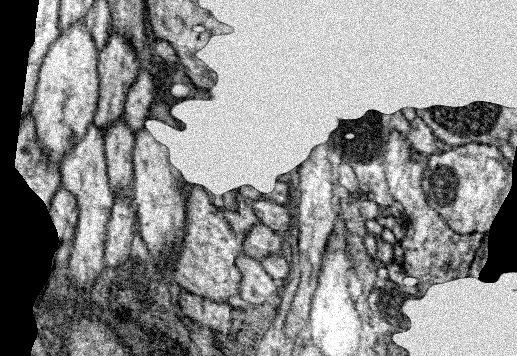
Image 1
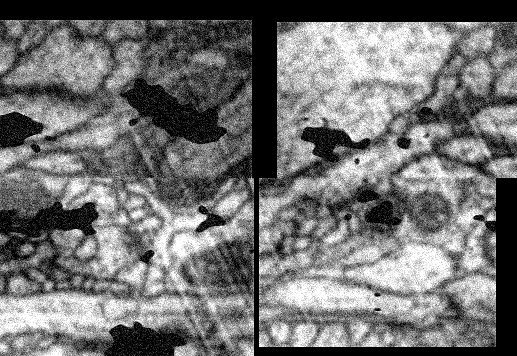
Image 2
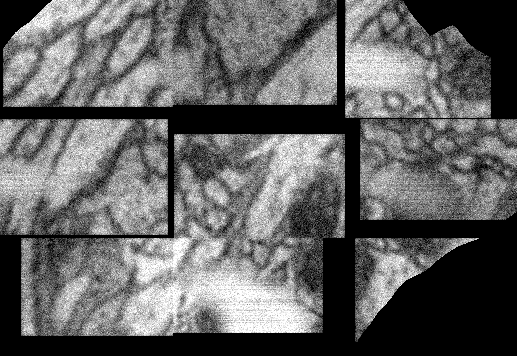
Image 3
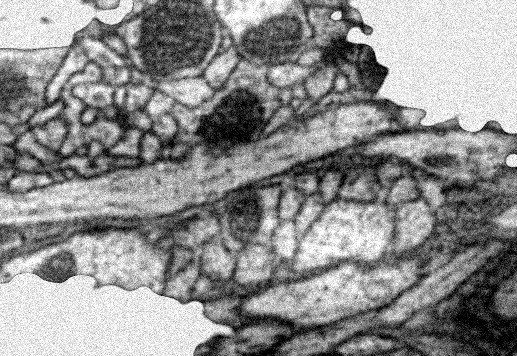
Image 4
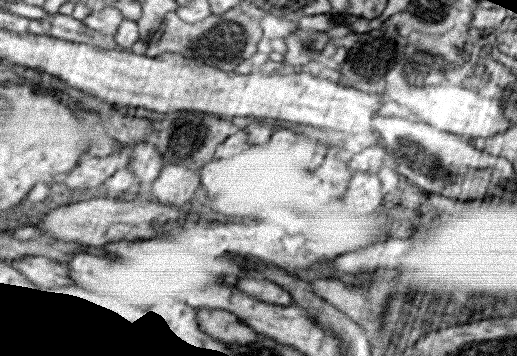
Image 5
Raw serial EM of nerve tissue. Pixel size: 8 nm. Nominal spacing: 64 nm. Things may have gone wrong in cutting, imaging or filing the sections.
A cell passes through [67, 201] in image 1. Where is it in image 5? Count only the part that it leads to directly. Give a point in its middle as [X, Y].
[221, 325]

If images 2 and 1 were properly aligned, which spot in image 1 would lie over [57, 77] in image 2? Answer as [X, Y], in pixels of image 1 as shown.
[202, 252]

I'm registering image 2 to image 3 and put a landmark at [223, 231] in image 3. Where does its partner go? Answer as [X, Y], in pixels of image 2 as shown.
[287, 315]

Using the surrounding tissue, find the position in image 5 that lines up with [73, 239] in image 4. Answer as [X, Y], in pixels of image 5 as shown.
[19, 86]

